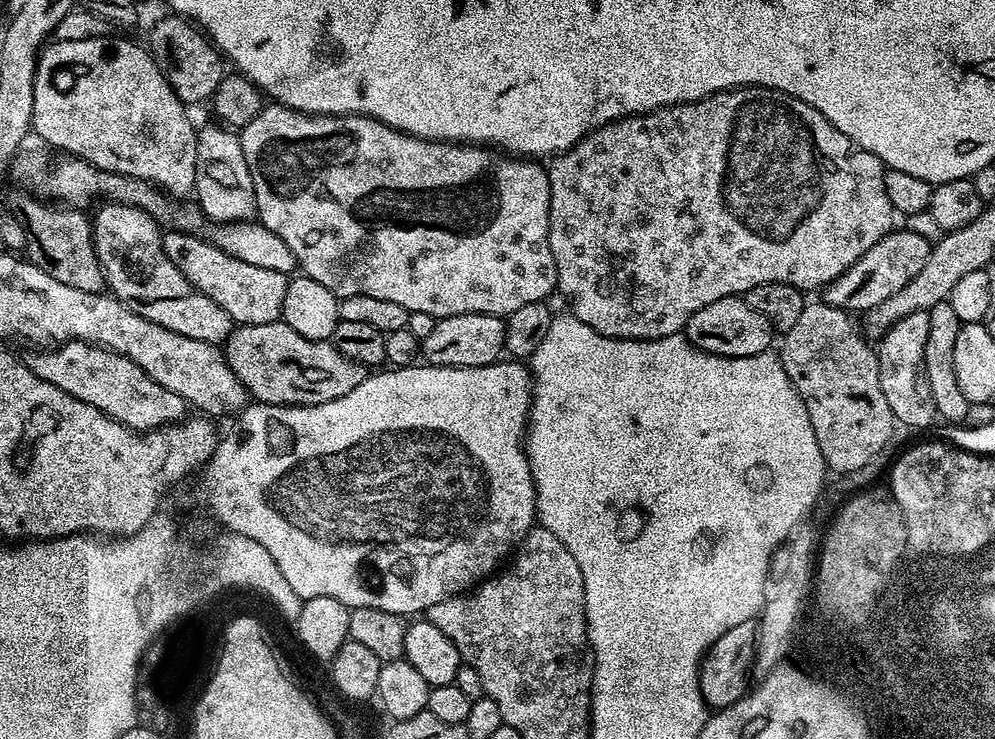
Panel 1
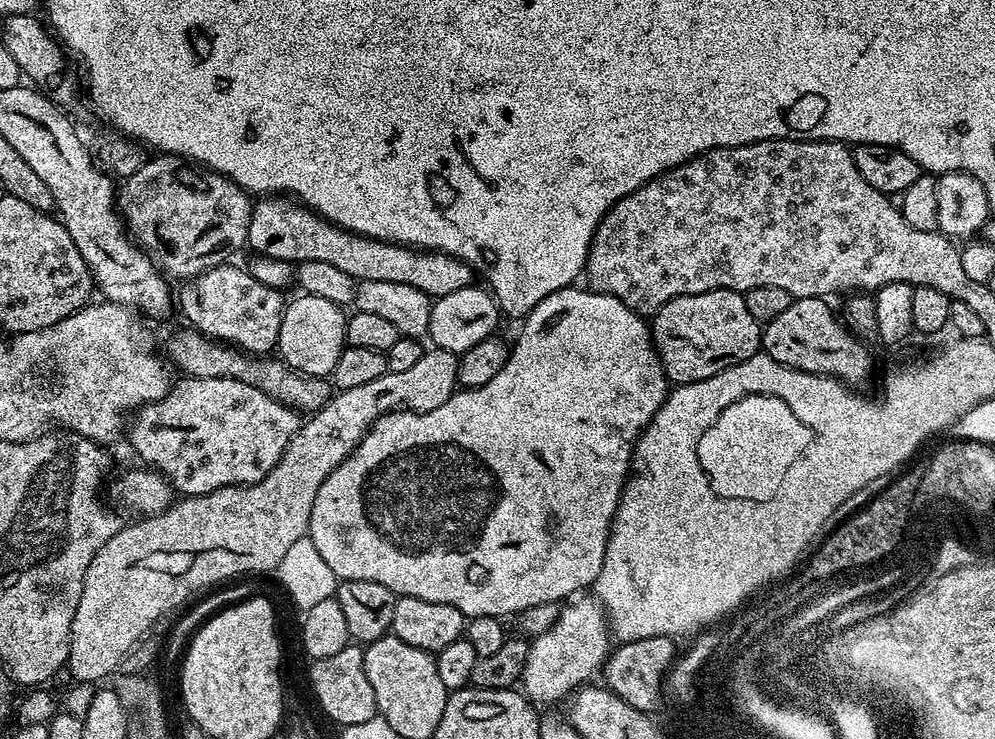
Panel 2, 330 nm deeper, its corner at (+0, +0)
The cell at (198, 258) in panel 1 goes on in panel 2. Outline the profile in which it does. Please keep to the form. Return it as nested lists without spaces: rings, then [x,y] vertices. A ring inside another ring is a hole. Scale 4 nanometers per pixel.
[[[225,262],[217,268],[185,280],[178,288],[178,312],[189,320],[195,331],[219,338],[242,352],[268,354],[276,348],[278,330],[282,330],[282,314],[286,303],[281,289],[271,288],[252,278],[247,267],[235,268]]]

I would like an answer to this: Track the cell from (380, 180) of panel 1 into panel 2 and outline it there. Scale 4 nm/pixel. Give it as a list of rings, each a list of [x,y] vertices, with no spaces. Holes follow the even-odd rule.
[[[268,194],[253,203],[247,247],[252,248],[253,253],[268,255],[270,258],[293,262],[330,262],[330,266],[338,266],[347,276],[358,282],[406,282],[434,298],[469,287],[473,283],[472,276],[474,277],[472,265],[465,264],[456,256],[360,236],[357,232],[332,224],[301,201],[284,194]]]

